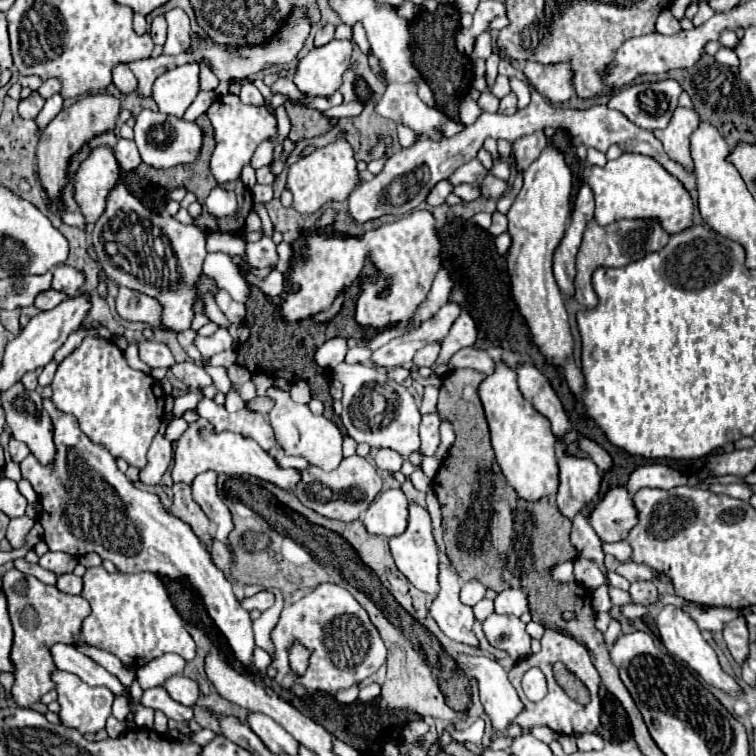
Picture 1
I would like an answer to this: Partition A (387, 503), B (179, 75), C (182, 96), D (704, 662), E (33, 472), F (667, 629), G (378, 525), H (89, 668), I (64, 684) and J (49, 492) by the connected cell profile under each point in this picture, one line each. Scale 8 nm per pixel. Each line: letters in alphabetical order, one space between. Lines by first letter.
A G
B C
D F
E J
H
I

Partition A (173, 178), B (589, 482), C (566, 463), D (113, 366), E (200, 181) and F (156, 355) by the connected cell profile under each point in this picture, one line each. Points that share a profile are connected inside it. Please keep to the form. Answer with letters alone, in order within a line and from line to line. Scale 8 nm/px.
A E
B C
D
F

